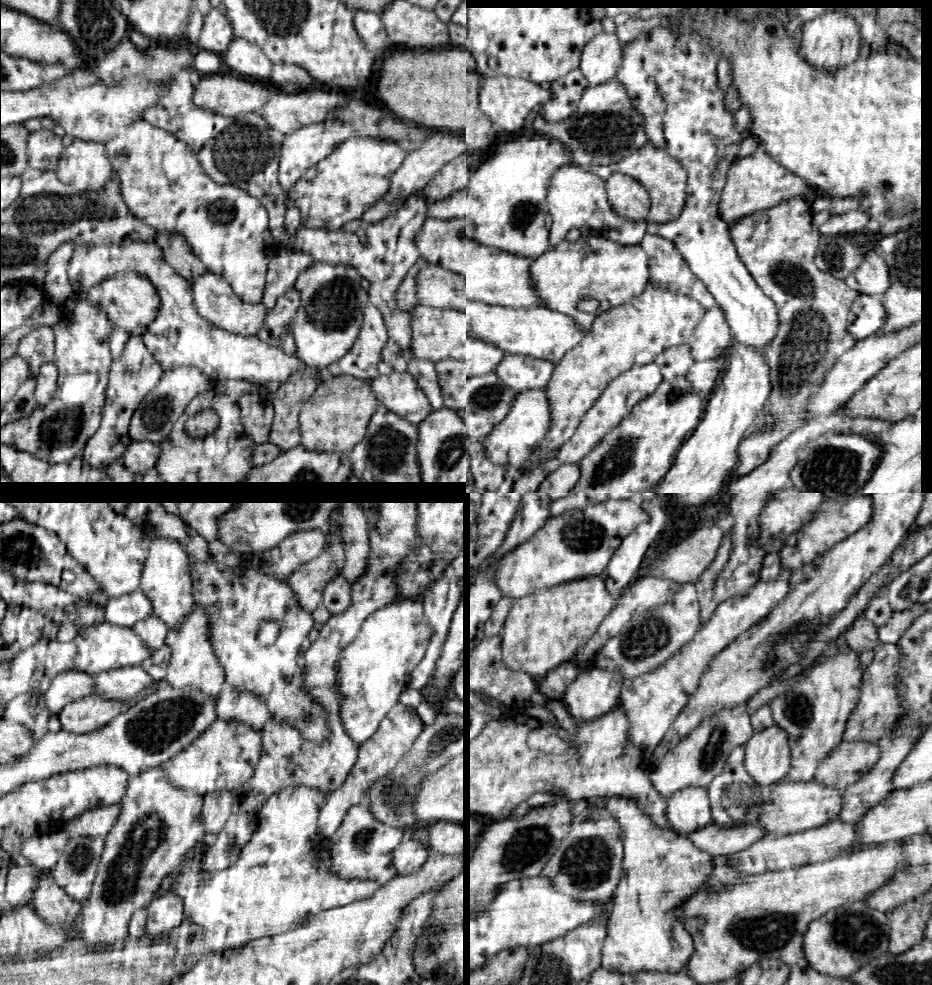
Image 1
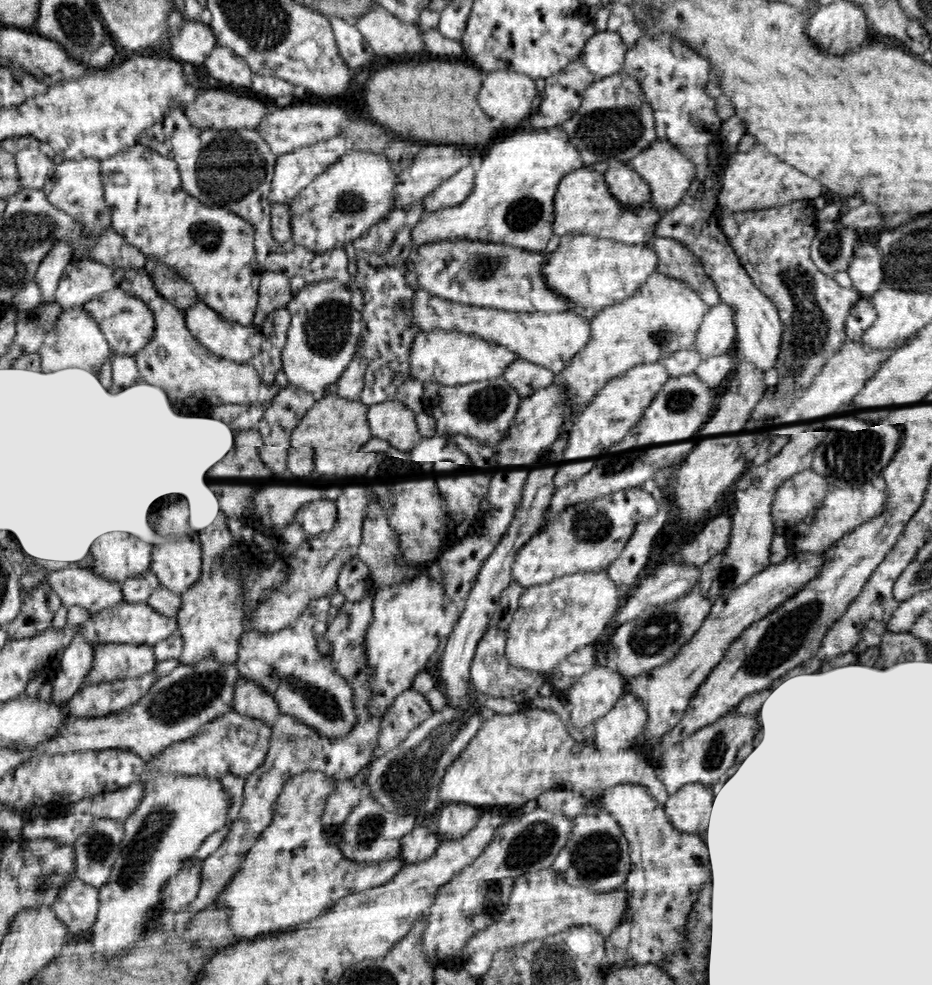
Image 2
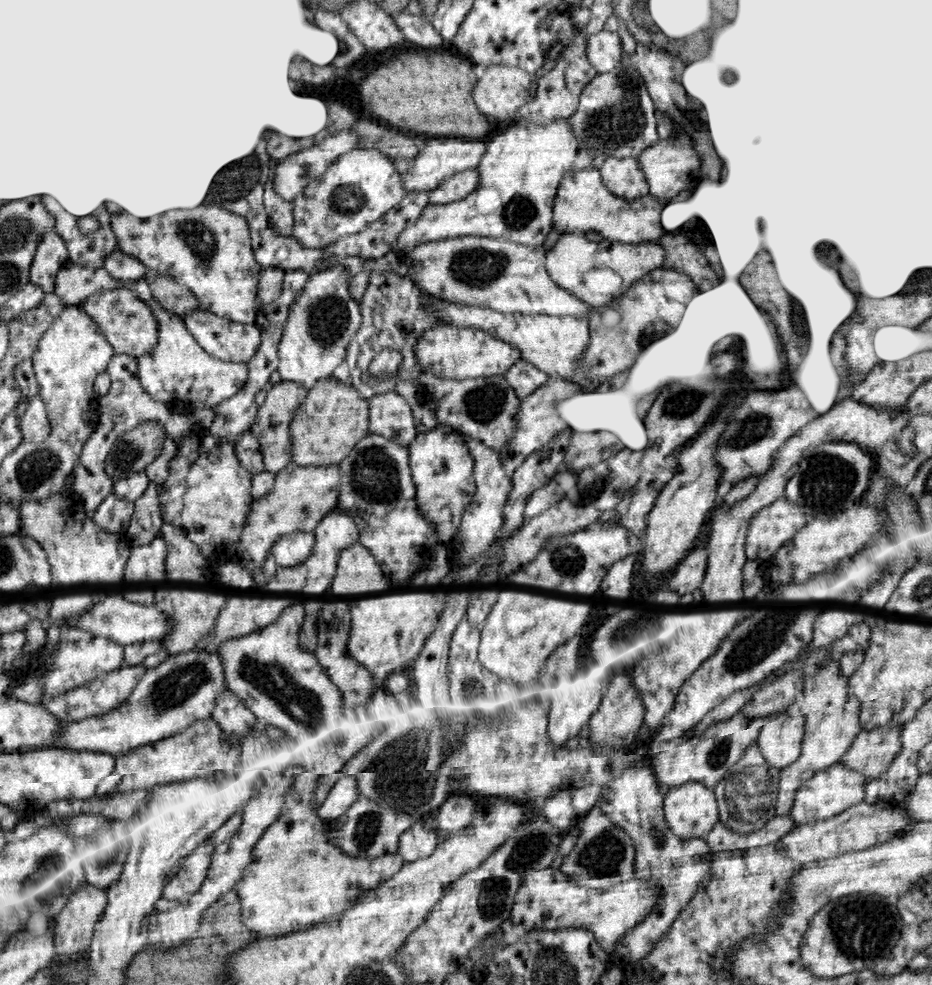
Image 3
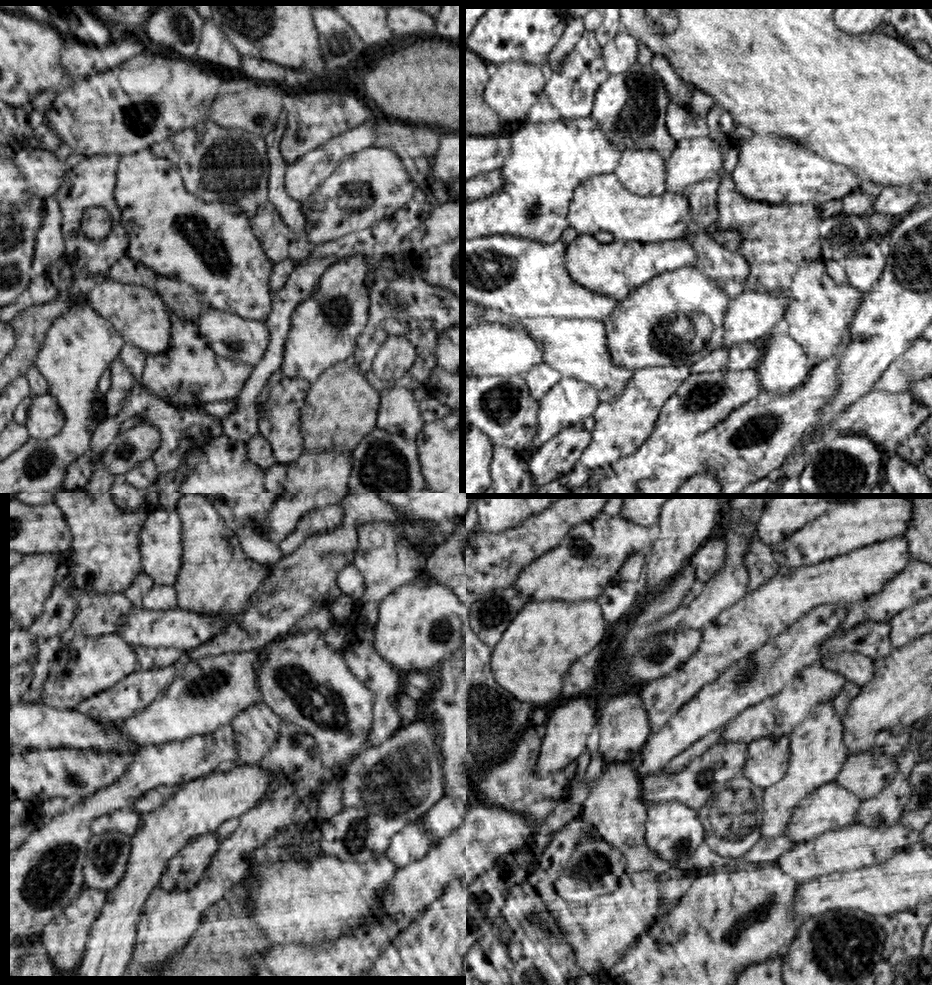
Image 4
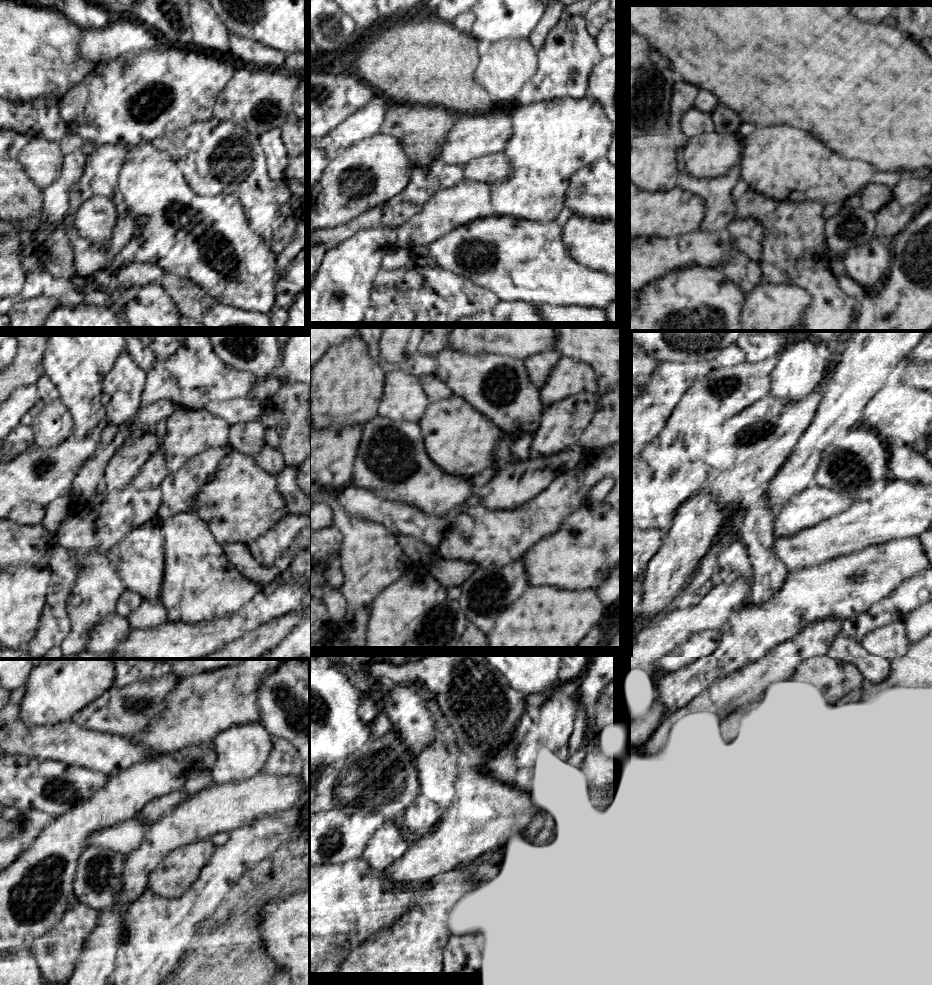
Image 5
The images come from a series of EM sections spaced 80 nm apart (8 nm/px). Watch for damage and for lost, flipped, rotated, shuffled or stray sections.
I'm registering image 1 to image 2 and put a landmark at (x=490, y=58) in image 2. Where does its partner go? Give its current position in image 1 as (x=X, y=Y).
(x=490, y=60)

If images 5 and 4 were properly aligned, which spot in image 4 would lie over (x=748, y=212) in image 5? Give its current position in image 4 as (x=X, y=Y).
(x=738, y=213)

